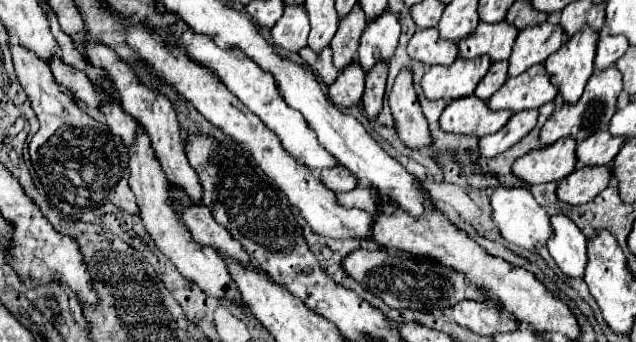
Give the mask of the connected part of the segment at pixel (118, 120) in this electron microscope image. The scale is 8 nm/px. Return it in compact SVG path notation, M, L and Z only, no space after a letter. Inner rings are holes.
M108 103L102 113L106 117L106 125L108 125L110 133L118 135L124 141L124 145L130 149L134 145L134 139L138 133L136 119L128 117L128 113L124 113L124 109L120 109L118 103Z

